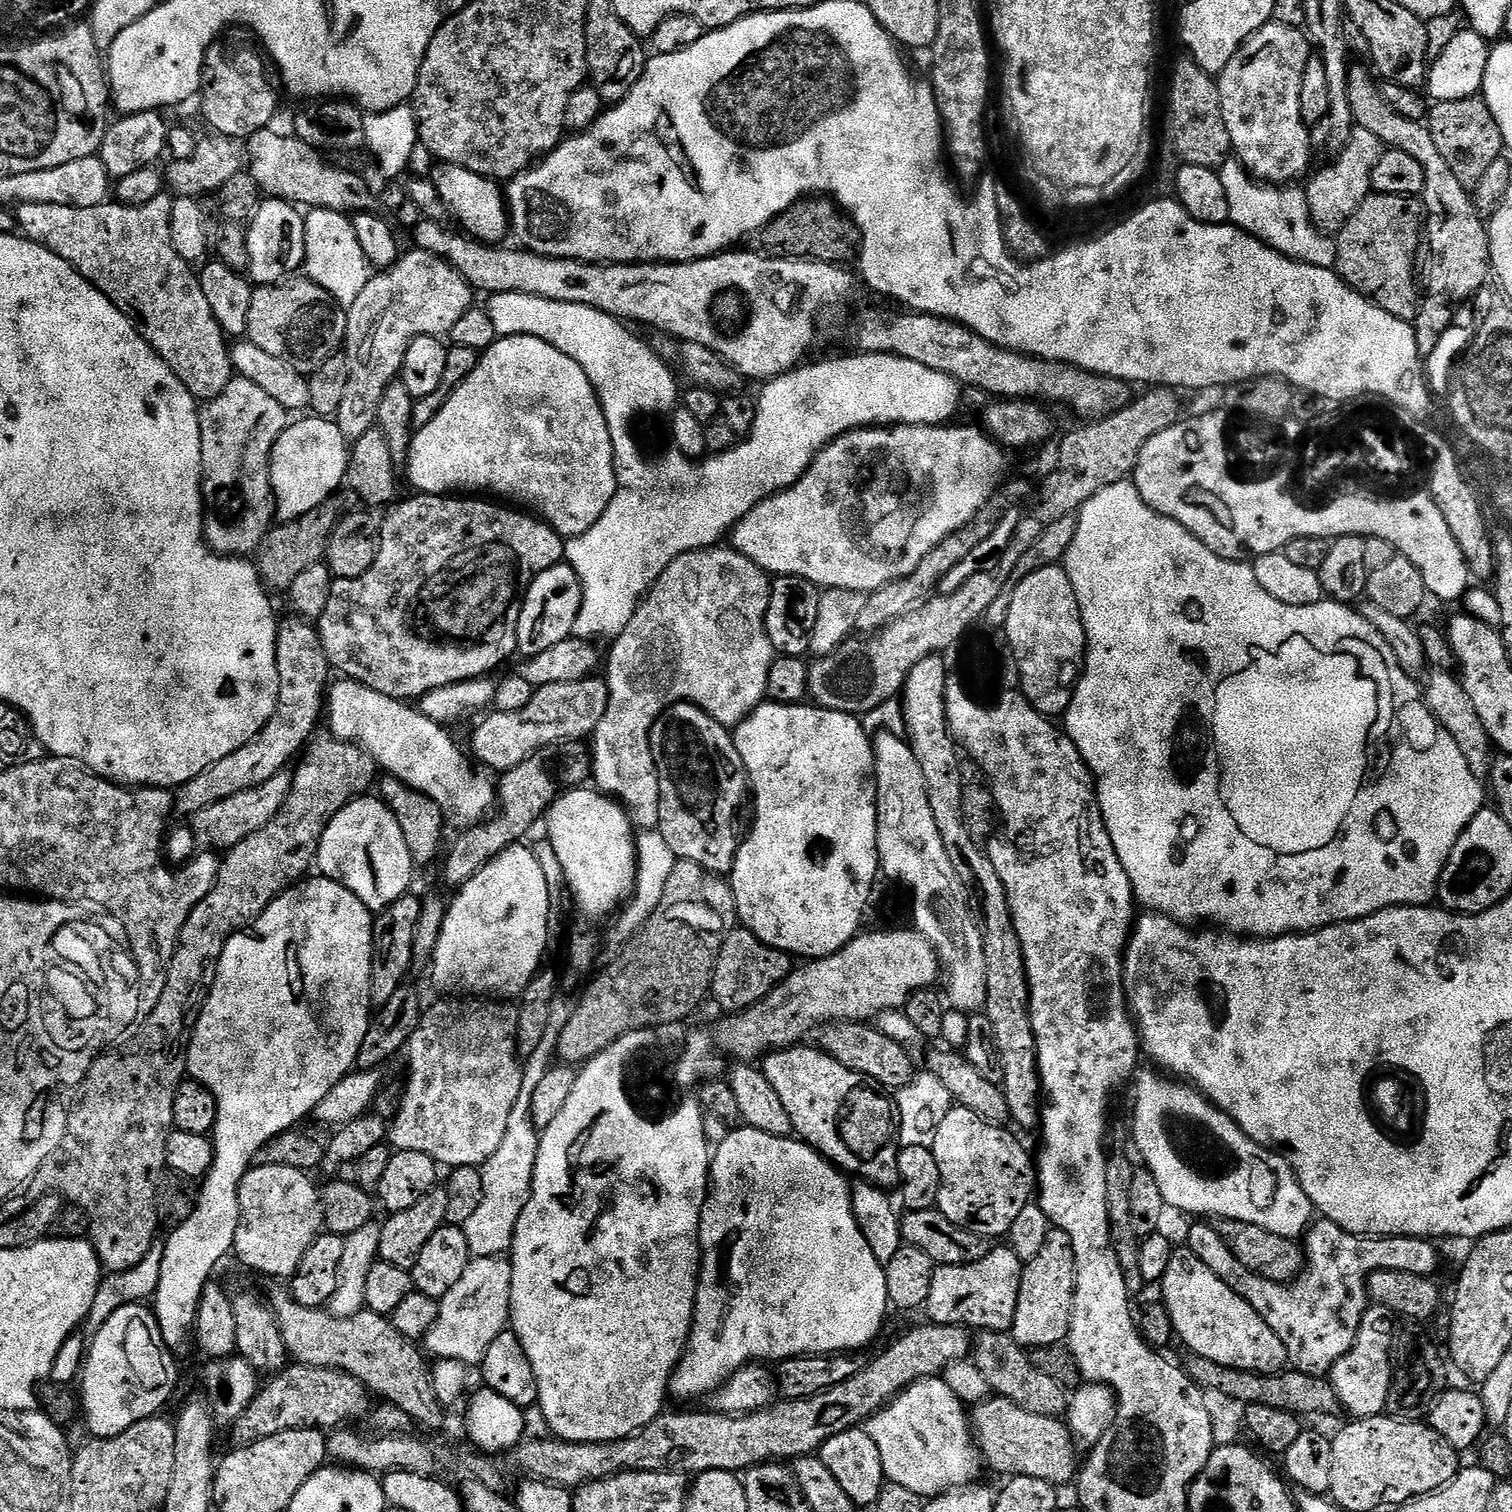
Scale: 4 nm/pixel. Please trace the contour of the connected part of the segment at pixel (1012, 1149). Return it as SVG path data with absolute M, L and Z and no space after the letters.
M954 1106L950 1110L950 1114L946 1114L946 1119L943 1120L942 1126L938 1126L938 1134L934 1137L932 1143L932 1153L938 1162L938 1174L940 1175L940 1189L938 1190L938 1198L936 1199L936 1208L946 1218L950 1218L950 1222L954 1222L958 1226L962 1226L966 1230L970 1230L979 1236L987 1236L989 1238L1007 1237L1010 1226L1014 1226L1014 1218L1018 1218L1018 1214L1022 1214L1024 1207L1030 1203L1034 1196L1034 1189L1036 1188L1036 1165L1034 1163L1034 1156L1024 1149L1024 1144L1012 1132L1007 1132L1007 1127L999 1124L991 1124L982 1118L978 1118L978 1114L974 1114L974 1110L969 1108L961 1108Z

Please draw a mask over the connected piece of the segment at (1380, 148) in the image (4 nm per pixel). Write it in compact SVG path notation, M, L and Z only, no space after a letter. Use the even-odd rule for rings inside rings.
M1353 127L1351 131L1347 133L1348 141L1347 136L1343 141L1344 149L1337 154L1336 161L1325 168L1317 167L1306 180L1310 218L1325 234L1339 232L1342 226L1346 226L1354 210L1362 206L1364 199L1372 192L1374 166L1378 166L1378 158L1386 150L1385 145L1378 138L1374 138L1374 134L1370 134L1370 130Z

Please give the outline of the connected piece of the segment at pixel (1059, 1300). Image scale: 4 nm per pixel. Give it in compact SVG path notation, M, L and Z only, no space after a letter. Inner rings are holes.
M1061 1228L1049 1231L1042 1250L1024 1265L1022 1286L1018 1290L1018 1310L1014 1314L1011 1336L1025 1350L1063 1345L1068 1339L1070 1318L1076 1293L1076 1259L1070 1234Z

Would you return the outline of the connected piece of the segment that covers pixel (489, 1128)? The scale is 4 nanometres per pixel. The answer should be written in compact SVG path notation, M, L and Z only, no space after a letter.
M440 998L432 1009L425 1011L420 1018L420 1026L414 1030L414 1034L408 1039L406 1045L406 1057L408 1056L408 1085L404 1088L404 1097L400 1100L400 1109L396 1117L391 1117L388 1129L388 1140L391 1147L397 1152L402 1150L418 1150L422 1154L430 1154L437 1165L451 1170L470 1166L480 1168L494 1153L498 1146L502 1146L502 1138L506 1134L506 1125L510 1119L510 1110L514 1110L514 1102L518 1102L518 1090L522 1090L522 1067L521 1057L517 1053L516 1031L518 1030L519 1014L511 1003L493 1002L488 998Z

